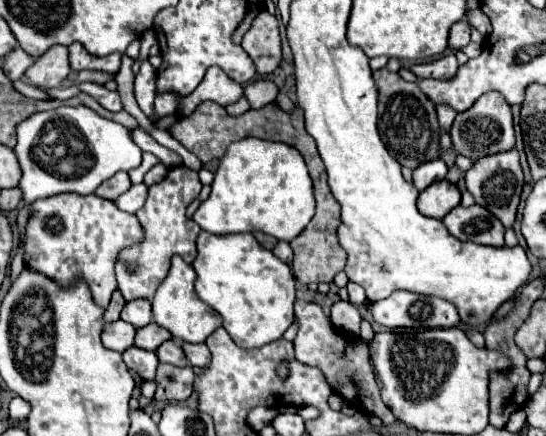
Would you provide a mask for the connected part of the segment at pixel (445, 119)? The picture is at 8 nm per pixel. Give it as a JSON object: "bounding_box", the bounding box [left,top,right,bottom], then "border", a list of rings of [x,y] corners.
{"bounding_box":[437,104,455,134],"border":[[[439,104],[439,106],[437,106],[437,114],[439,114],[441,132],[447,132],[447,134],[449,134],[449,130],[451,130],[451,122],[453,122],[453,118],[455,118],[455,110],[451,110],[451,108]]]}

